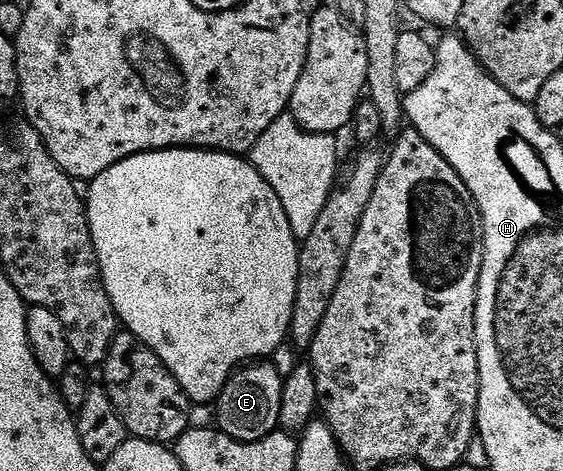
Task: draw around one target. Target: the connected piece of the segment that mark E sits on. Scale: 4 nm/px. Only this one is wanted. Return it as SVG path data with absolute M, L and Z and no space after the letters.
M250 363L229 374L226 380L221 382L217 398L212 405L213 420L217 428L227 433L233 441L259 441L269 433L275 432L276 414L278 403L282 399L283 384L283 378L278 376L278 372L270 363Z

